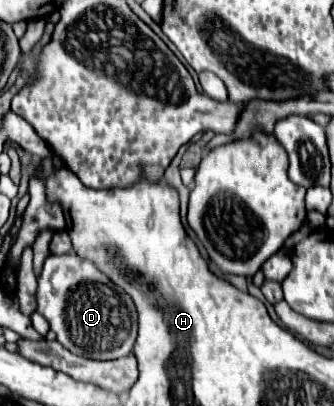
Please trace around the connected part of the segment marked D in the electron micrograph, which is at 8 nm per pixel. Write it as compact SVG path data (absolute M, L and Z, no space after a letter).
M51 254L37 278L37 312L57 334L57 342L69 352L95 358L115 360L129 356L137 338L137 310L131 296L103 274L93 262L71 254Z

